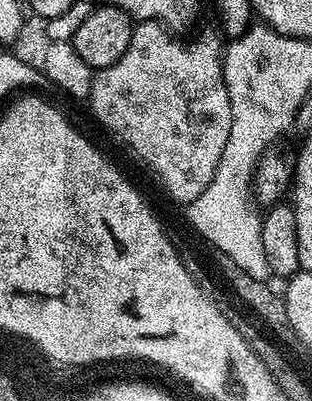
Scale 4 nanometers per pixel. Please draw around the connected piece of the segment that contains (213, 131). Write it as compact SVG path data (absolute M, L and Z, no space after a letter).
M140 20L132 27L125 54L121 54L113 66L98 69L91 78L89 105L92 114L113 135L120 136L159 175L168 194L180 206L191 204L193 198L197 198L201 190L213 182L213 174L217 174L217 162L221 162L233 122L229 90L223 73L225 40L212 28L205 29L192 40L183 40L187 38L172 34L158 20Z

